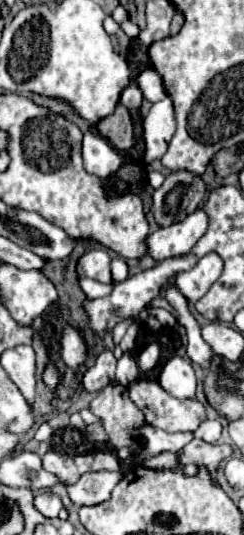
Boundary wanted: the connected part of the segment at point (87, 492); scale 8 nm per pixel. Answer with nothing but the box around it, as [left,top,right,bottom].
[69,471,121,507]

